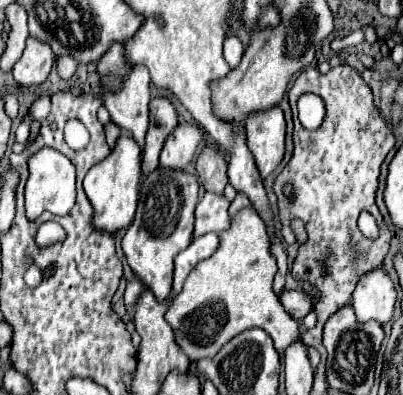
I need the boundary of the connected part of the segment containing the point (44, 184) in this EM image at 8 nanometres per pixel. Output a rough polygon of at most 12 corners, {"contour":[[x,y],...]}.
{"contour":[[55,148],[29,158],[26,216],[65,216],[75,166]]}

